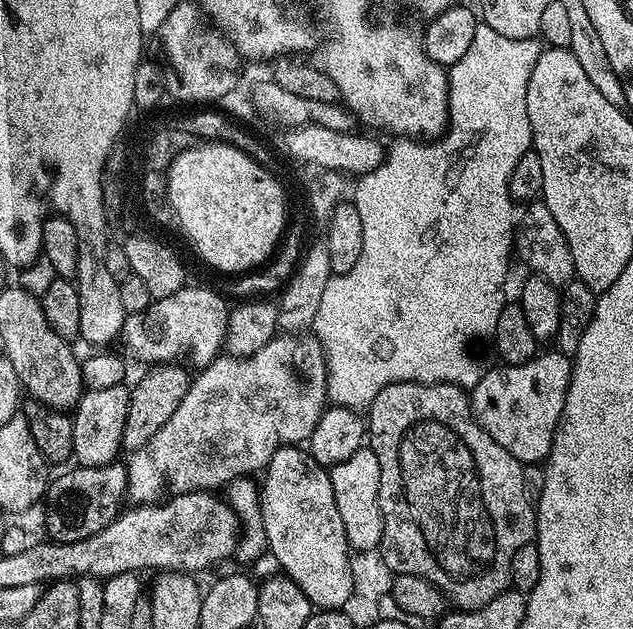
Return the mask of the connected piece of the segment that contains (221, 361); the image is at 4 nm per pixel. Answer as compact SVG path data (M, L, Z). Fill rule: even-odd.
M313 334L276 335L257 354L248 356L221 354L192 379L185 398L181 398L181 406L173 410L173 418L145 446L130 453L131 461L125 464L130 499L159 502L164 499L163 491L179 496L183 492L219 490L232 480L251 474L247 472L262 473L279 448L310 441L328 404L327 354Z

